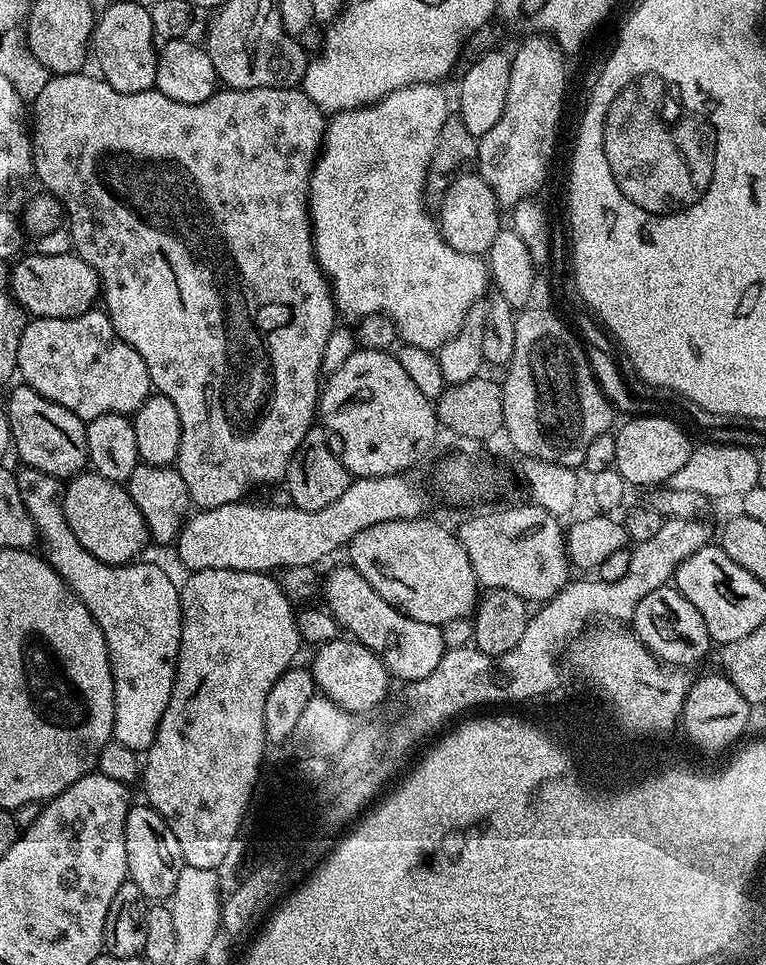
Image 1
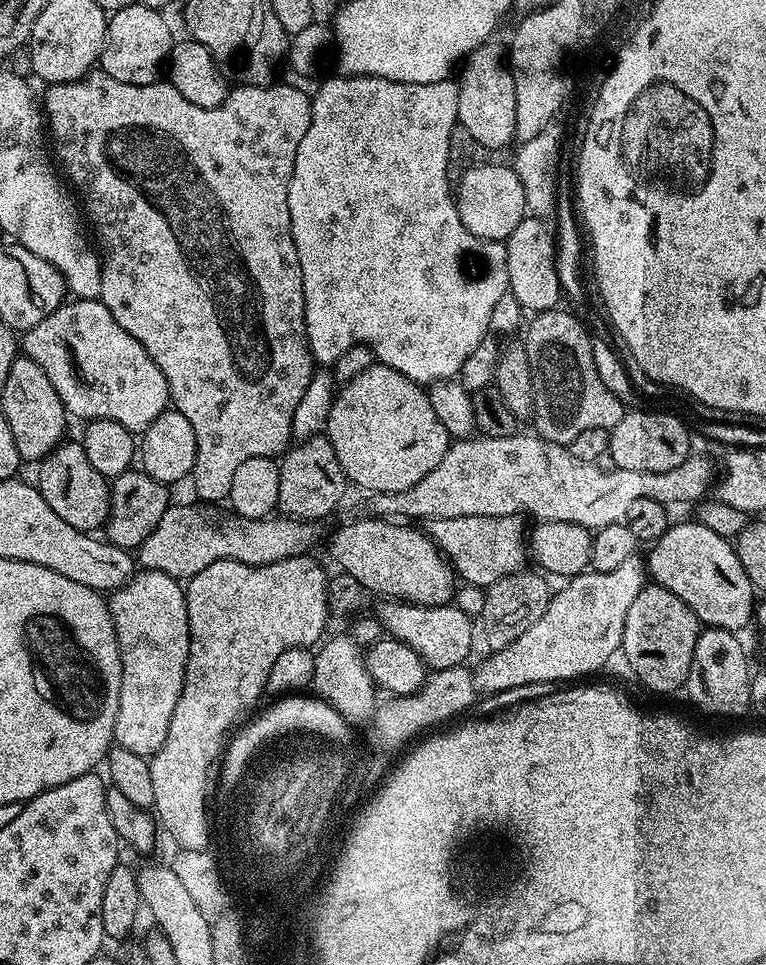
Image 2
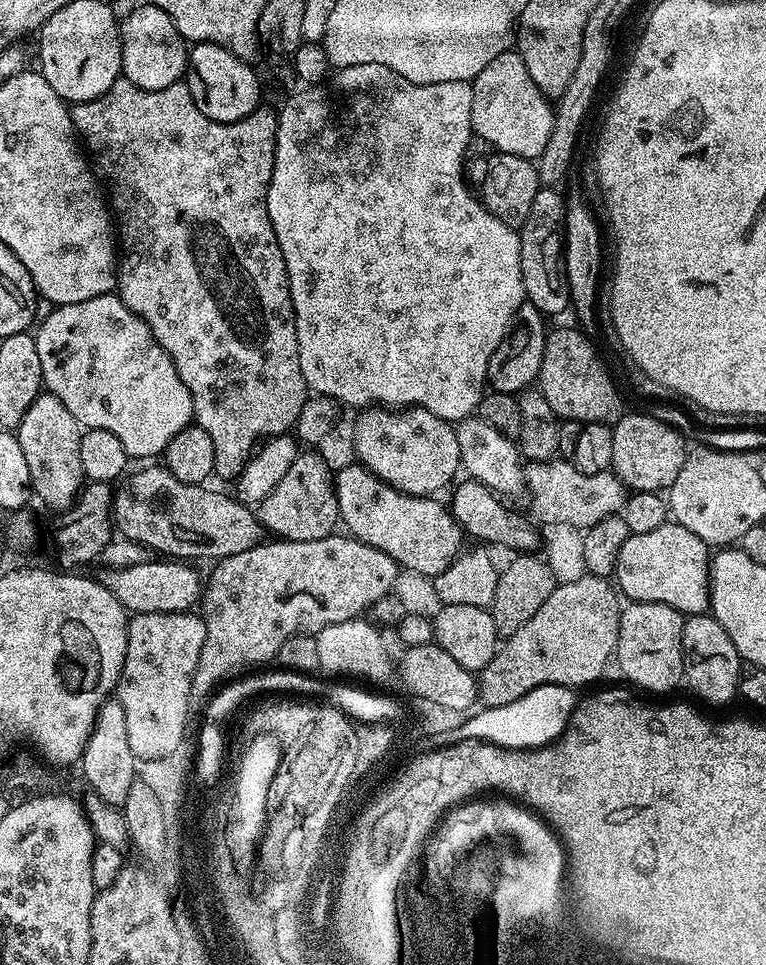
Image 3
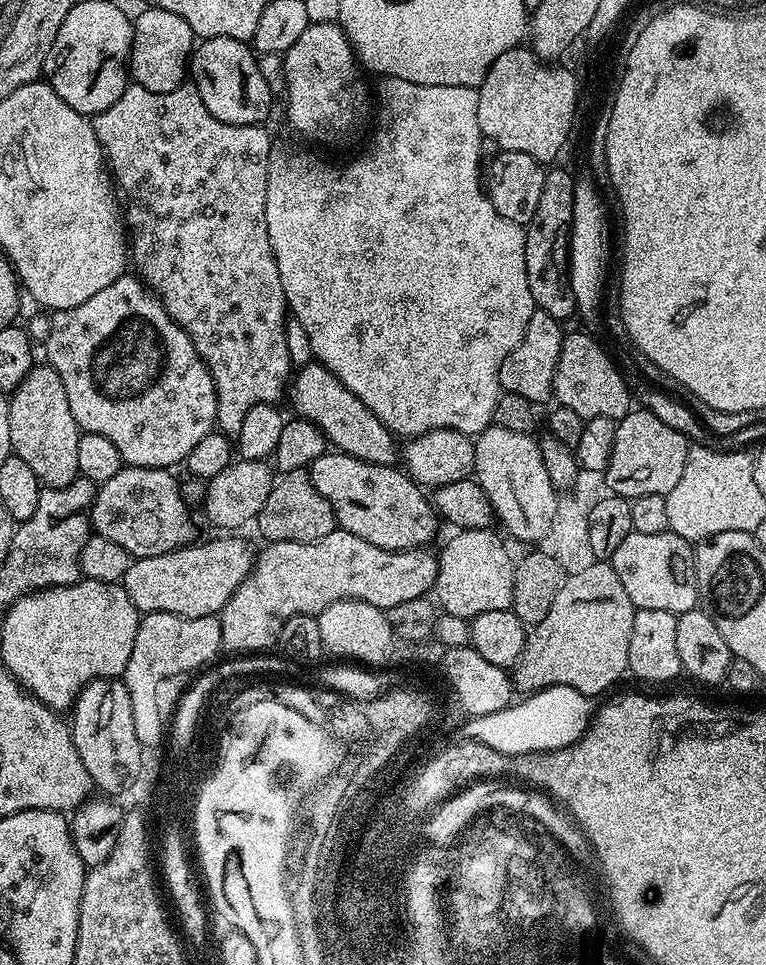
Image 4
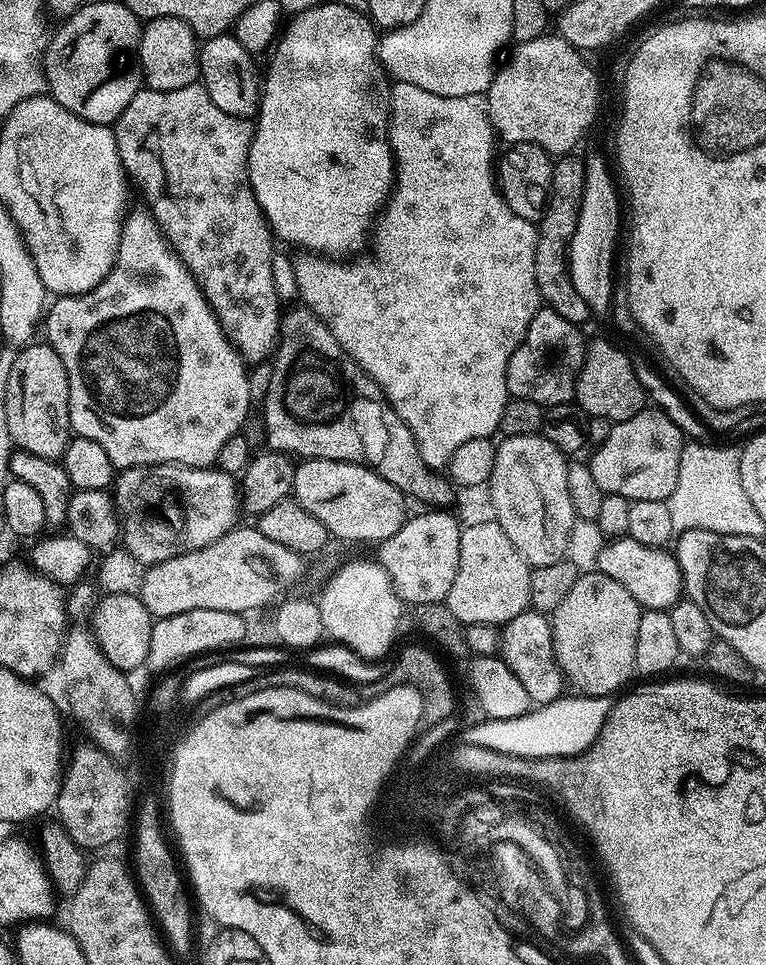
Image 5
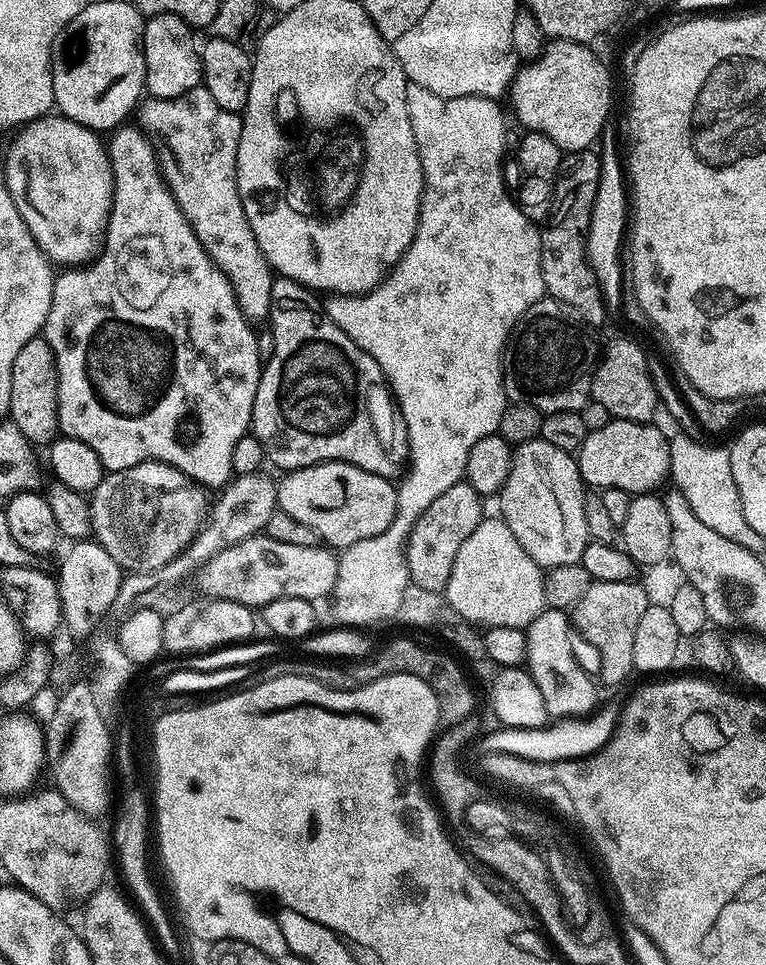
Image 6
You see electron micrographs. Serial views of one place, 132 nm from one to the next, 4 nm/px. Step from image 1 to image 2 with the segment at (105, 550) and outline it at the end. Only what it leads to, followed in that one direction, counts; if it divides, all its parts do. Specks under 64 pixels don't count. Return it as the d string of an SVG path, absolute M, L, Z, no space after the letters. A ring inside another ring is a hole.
M61 442L53 452L46 454L35 465L34 483L42 498L46 498L50 510L54 510L54 514L58 514L62 522L70 522L70 526L74 526L79 532L92 534L107 525L112 493L110 480L94 470L90 458L86 458L83 443L68 443Z

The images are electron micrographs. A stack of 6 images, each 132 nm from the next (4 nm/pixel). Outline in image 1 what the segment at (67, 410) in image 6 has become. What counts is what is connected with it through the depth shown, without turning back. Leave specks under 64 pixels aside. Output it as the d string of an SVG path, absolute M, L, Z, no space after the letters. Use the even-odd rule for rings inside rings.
M103 310L84 312L80 316L70 318L29 319L18 342L16 370L19 379L34 390L38 390L42 398L50 398L50 402L58 402L58 406L66 406L66 410L78 414L78 418L85 422L107 412L117 412L123 416L135 414L153 391L146 362L142 362L142 358L138 358L138 350L129 346L114 330L107 312Z

